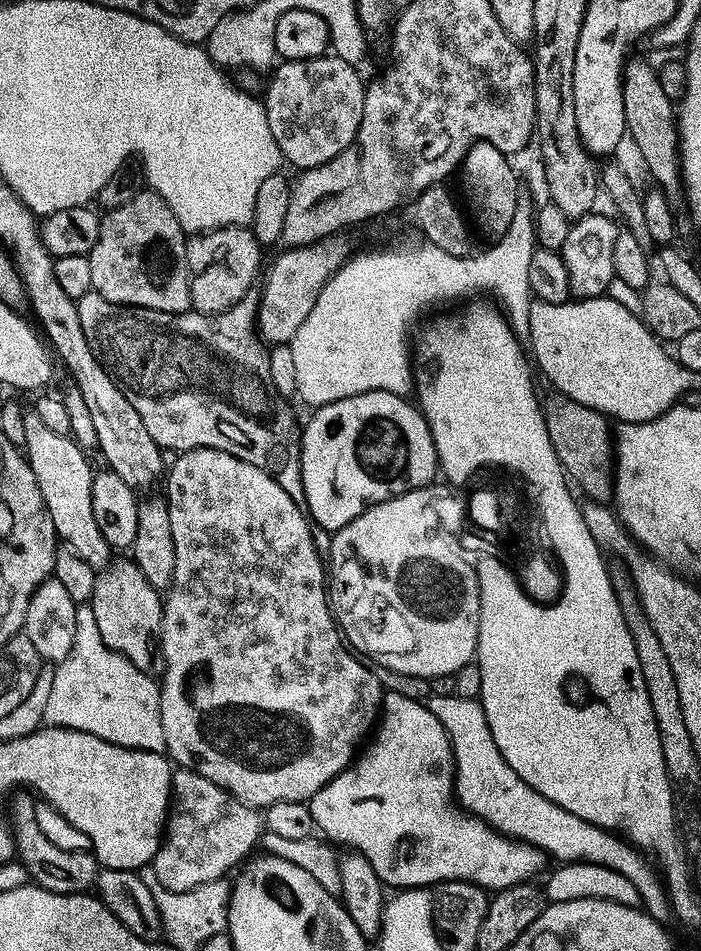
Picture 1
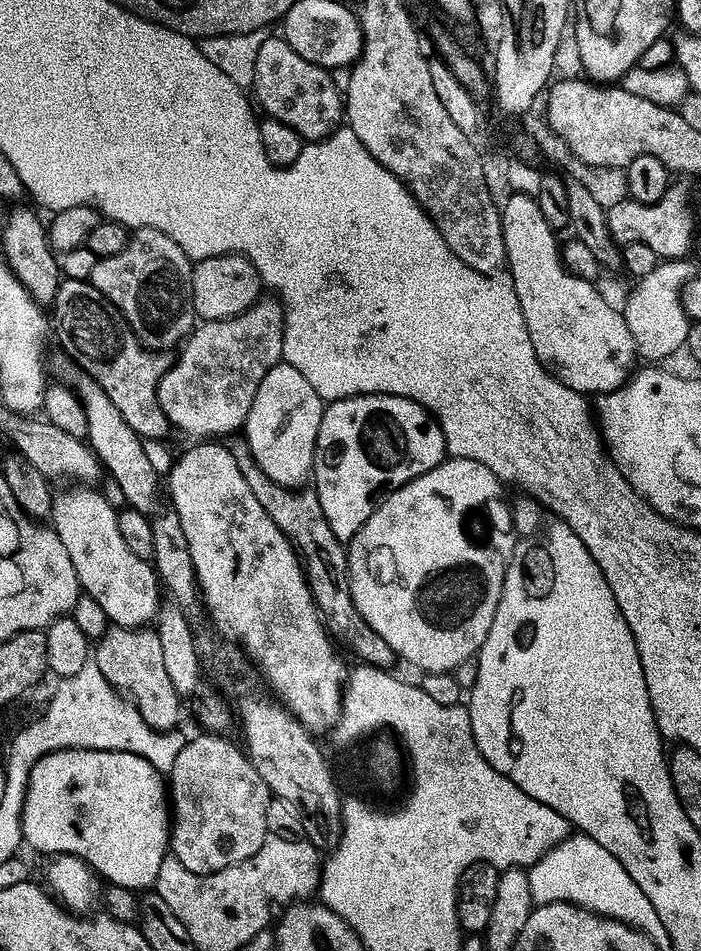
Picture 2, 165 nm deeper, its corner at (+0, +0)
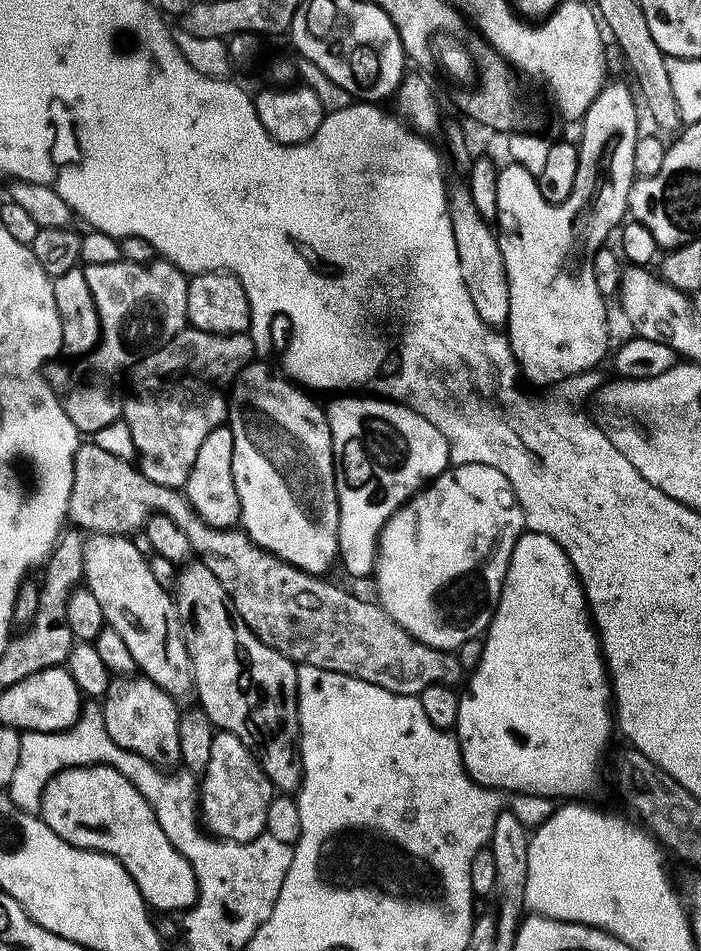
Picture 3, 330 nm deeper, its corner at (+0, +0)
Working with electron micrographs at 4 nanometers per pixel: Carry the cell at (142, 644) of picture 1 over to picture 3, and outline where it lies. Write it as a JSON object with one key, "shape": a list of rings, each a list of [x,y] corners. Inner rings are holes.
{"shape":[[[143,674],[121,676],[113,679],[102,697],[104,724],[102,731],[110,734],[112,741],[127,752],[138,754],[157,766],[176,766],[181,763],[178,742],[178,722],[181,709],[166,690]]]}

